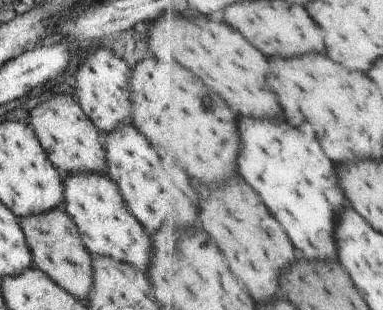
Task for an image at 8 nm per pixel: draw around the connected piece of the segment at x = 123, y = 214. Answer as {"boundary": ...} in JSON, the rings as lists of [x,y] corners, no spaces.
{"boundary":[[[79,172],[62,174],[63,199],[61,208],[70,217],[89,254],[97,254],[119,261],[127,261],[137,269],[145,269],[151,243],[145,237],[137,219],[127,211],[117,186],[105,173]]]}

